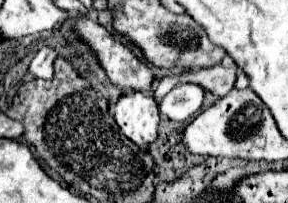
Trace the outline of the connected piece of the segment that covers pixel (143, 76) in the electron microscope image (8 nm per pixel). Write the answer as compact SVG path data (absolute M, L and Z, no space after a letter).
M80 19L76 21L74 29L82 35L82 39L94 49L96 57L100 59L106 75L110 81L124 89L134 89L152 95L152 71L146 63L142 63L128 47L124 47L114 35L110 35L102 25Z

